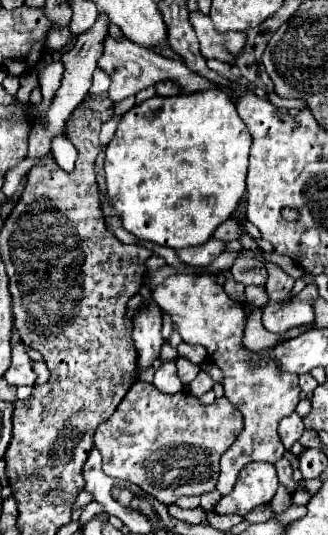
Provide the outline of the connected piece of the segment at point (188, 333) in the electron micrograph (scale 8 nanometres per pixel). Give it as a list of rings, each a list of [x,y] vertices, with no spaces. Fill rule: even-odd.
[[[174,274],[166,278],[154,292],[154,302],[164,308],[172,322],[176,324],[182,340],[186,344],[200,344],[208,350],[208,358],[222,370],[222,386],[224,396],[242,412],[244,428],[238,434],[236,442],[222,454],[220,458],[220,478],[216,488],[224,496],[234,486],[238,472],[254,460],[262,462],[276,462],[284,456],[284,448],[278,436],[278,422],[284,416],[290,416],[300,402],[300,386],[298,374],[284,372],[272,358],[256,360],[258,352],[248,350],[242,344],[244,326],[246,326],[246,308],[242,302],[232,300],[224,288],[218,284],[216,276],[202,274],[202,276],[186,276]]]

